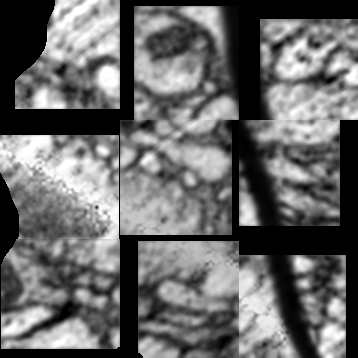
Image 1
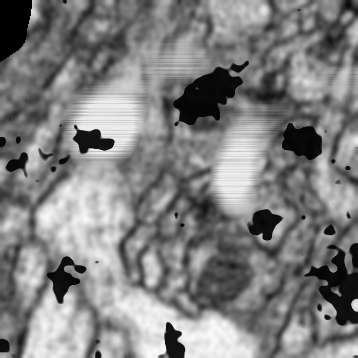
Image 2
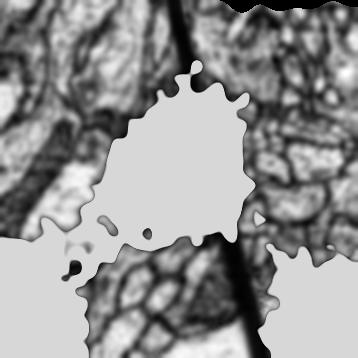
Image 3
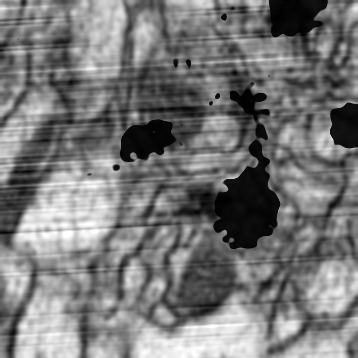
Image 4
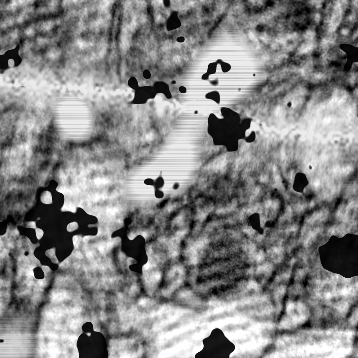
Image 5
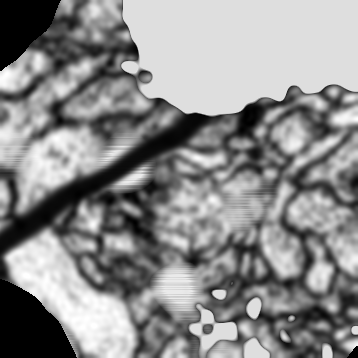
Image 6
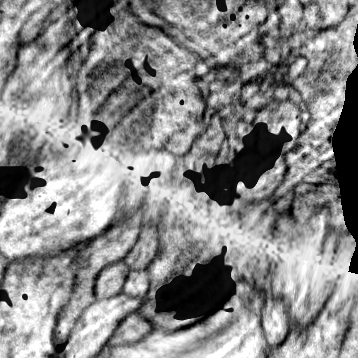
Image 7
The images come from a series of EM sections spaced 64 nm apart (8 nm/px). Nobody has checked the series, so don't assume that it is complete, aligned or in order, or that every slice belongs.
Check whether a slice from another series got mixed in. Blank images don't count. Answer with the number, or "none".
1

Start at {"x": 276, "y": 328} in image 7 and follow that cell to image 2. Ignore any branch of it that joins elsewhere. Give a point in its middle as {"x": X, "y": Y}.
{"x": 297, "y": 338}

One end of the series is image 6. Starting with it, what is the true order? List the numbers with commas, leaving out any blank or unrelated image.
6, 2, 5, 4, 3, 7

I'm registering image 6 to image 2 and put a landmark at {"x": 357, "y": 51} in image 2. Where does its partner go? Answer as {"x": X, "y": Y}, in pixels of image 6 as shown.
{"x": 354, "y": 128}

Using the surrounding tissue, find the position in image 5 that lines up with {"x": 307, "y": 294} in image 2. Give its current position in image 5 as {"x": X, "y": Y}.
{"x": 298, "y": 283}

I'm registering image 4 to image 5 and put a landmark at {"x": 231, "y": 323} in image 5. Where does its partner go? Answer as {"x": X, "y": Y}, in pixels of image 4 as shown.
{"x": 209, "y": 350}

